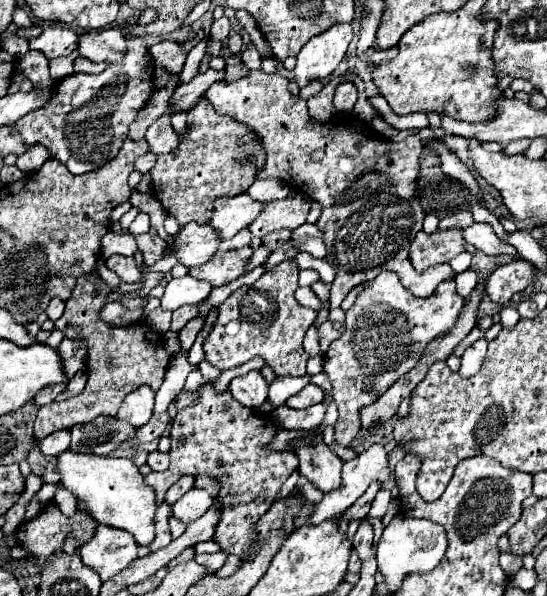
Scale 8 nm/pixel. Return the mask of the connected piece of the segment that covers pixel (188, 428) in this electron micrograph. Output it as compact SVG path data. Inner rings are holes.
M205 383L197 389L197 403L177 411L177 417L171 423L171 465L167 471L151 471L145 481L157 491L157 501L161 503L171 483L183 475L209 475L219 481L221 491L215 497L219 503L221 519L215 527L213 541L227 553L247 559L247 553L257 541L255 525L261 515L273 505L279 489L287 477L297 469L299 459L295 447L299 439L283 451L269 449L267 443L275 437L277 427L273 425L271 415L251 411L243 407L229 389L217 393L211 383Z

